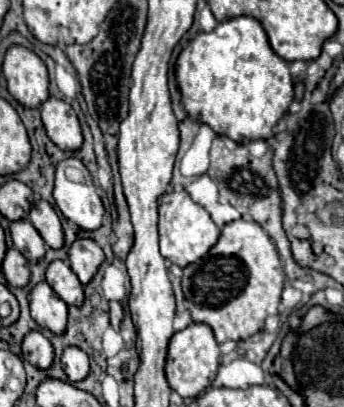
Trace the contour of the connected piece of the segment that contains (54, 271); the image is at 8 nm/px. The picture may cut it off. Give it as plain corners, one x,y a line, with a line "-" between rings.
52,261
46,271
46,281
54,293
68,305
82,305
84,287
78,281
76,273
64,261

